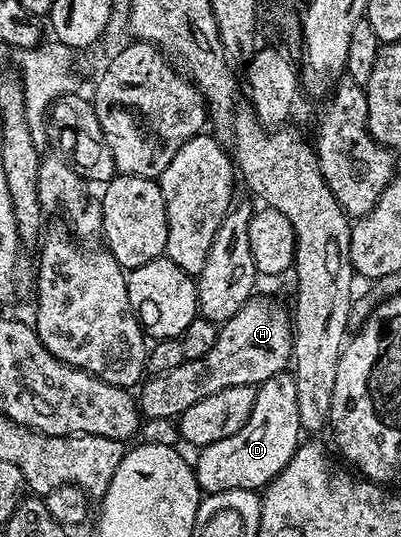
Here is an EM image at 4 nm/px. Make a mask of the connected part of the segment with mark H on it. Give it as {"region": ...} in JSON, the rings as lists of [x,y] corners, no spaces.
{"region":[[[253,296],[232,318],[219,326],[217,344],[204,358],[185,360],[173,372],[148,377],[138,387],[137,401],[144,419],[174,418],[184,414],[197,400],[221,392],[221,388],[254,386],[258,388],[269,376],[288,369],[291,362],[293,318],[271,298]]]}

